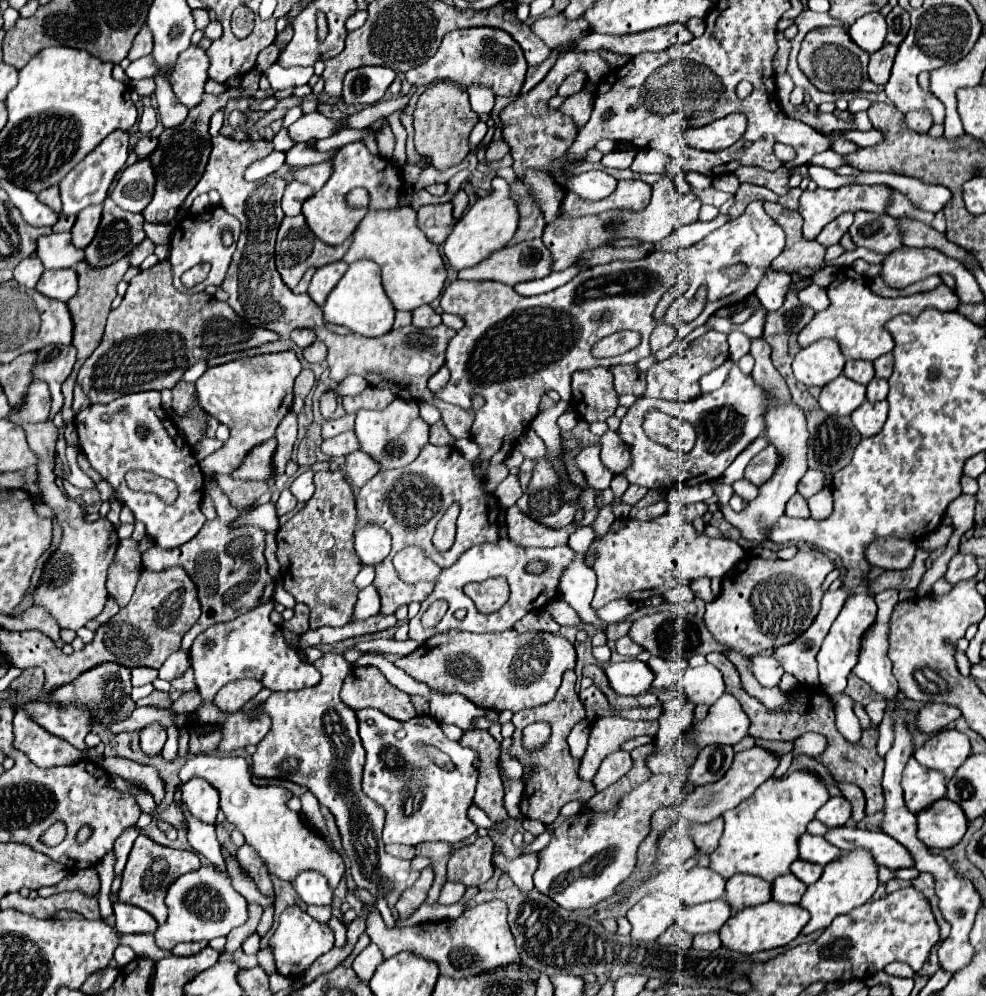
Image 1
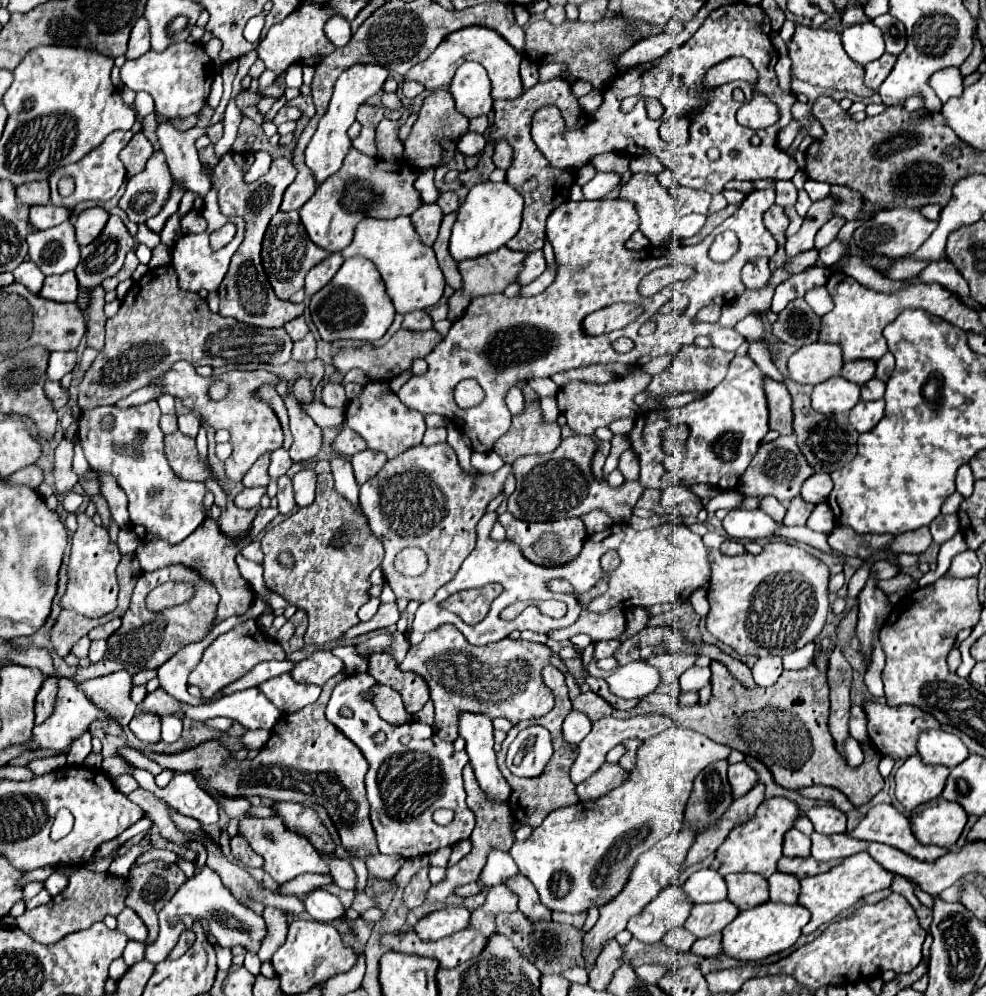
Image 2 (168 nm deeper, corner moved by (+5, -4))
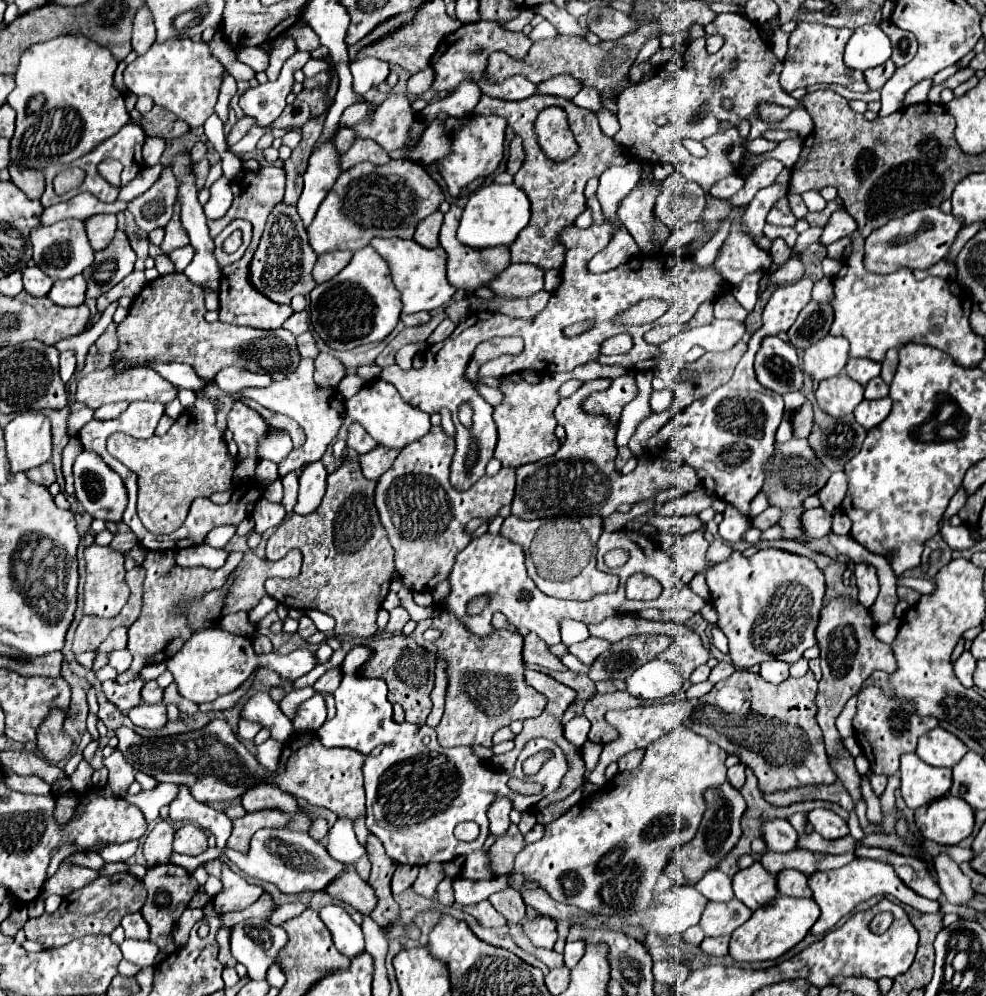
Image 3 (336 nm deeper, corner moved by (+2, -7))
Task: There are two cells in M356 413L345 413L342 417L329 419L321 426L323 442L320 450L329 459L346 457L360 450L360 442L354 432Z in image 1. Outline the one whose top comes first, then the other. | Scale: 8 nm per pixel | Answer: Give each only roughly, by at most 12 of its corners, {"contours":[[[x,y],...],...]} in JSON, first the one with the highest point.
{"contours":[[[356,413],[329,419],[321,426],[323,440],[353,430]],[[353,429],[323,440],[320,450],[329,459],[360,450]]]}

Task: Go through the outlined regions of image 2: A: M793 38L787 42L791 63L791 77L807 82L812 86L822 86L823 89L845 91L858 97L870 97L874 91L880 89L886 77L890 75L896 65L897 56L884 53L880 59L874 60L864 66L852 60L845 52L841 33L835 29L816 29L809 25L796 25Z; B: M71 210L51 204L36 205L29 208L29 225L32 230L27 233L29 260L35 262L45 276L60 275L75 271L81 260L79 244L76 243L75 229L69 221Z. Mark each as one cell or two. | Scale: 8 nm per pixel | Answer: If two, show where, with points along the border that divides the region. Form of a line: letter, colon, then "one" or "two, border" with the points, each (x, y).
A: two, border (863, 66), (863, 82), (873, 91)
B: two, border (68, 221), (62, 221), (47, 229), (32, 230)

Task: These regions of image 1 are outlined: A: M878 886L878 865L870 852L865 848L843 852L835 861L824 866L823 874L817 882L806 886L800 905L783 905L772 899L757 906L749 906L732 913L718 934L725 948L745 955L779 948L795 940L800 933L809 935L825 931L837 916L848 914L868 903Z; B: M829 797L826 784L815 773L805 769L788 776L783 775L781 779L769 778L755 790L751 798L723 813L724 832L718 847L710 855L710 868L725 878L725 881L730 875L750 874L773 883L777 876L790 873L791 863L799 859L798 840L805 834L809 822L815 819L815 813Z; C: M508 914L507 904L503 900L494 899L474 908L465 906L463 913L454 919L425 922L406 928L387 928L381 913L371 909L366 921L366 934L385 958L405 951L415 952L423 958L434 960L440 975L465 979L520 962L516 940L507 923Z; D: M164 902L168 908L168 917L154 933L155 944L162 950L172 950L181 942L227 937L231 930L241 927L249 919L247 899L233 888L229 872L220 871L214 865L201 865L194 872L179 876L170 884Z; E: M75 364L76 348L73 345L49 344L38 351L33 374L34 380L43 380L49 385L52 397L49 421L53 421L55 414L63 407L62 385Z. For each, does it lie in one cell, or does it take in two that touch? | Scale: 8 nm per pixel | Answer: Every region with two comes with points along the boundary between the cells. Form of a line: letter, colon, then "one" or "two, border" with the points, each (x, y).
A: two, border (800, 904), (809, 914), (809, 919), (800, 930), (801, 932)
B: one
C: one
D: one
E: one

